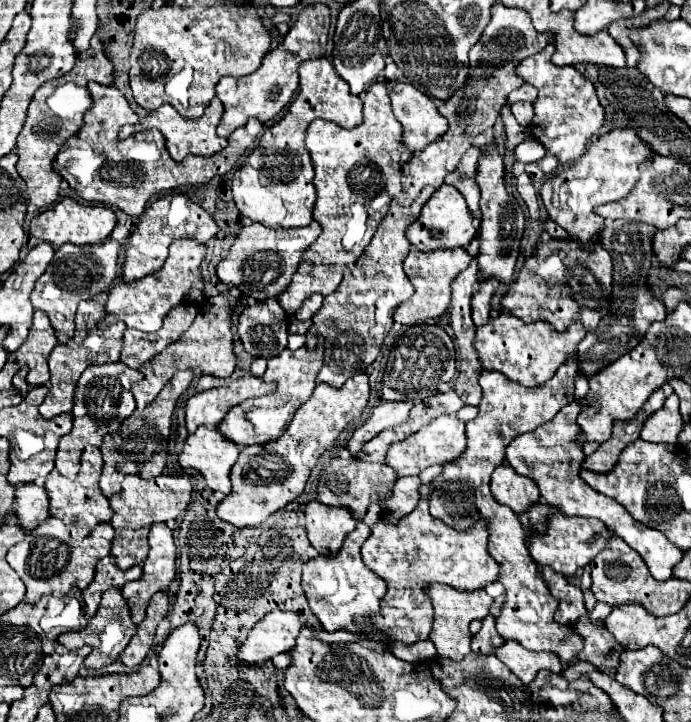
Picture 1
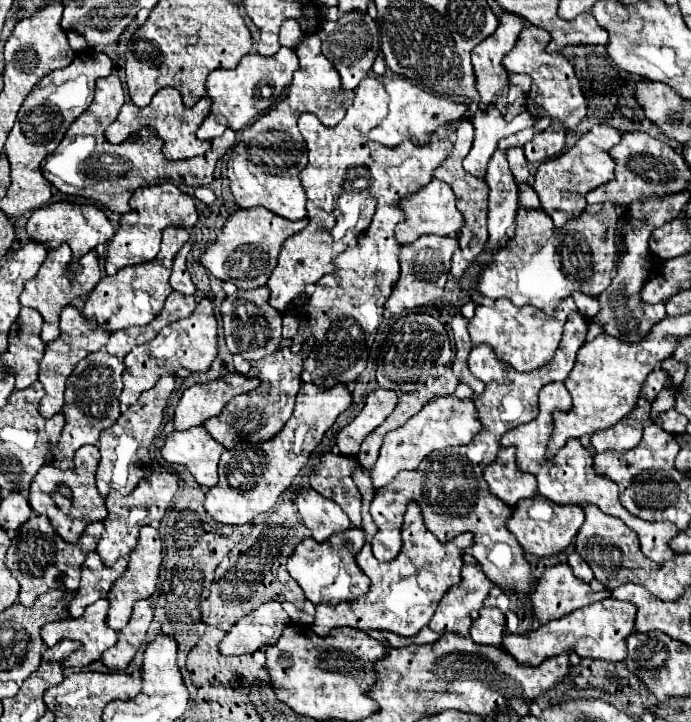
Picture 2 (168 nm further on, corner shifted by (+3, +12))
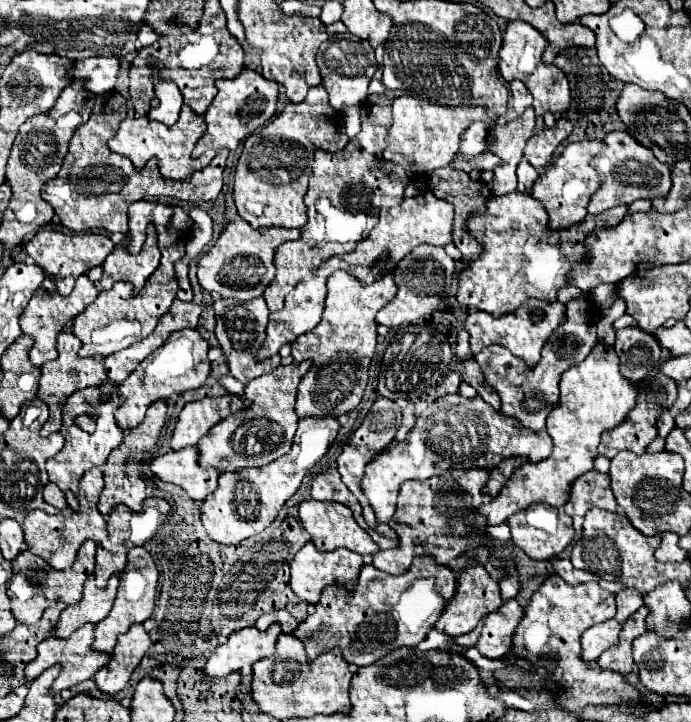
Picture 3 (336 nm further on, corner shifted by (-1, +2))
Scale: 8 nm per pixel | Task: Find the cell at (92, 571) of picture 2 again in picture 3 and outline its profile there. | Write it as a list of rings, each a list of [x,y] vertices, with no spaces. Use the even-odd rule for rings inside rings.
[[[90,576],[84,584],[84,594],[82,600],[74,606],[66,606],[60,614],[60,620],[54,628],[56,638],[68,638],[76,628],[92,622],[98,624],[104,620],[114,604],[116,598],[116,588],[118,588],[118,578],[112,576],[108,580],[106,588],[98,588],[94,582],[94,576]]]

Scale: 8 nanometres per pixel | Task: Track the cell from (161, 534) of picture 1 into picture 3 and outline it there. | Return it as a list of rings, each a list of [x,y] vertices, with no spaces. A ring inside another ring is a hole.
[[[144,548],[130,550],[126,570],[120,574],[120,586],[118,586],[116,602],[114,602],[108,618],[96,624],[94,642],[92,642],[94,650],[112,654],[112,650],[116,646],[116,638],[120,634],[130,630],[132,624],[142,624],[150,618],[150,614],[154,610],[154,602],[156,602],[156,582],[158,582],[158,570],[156,570],[156,564],[154,564],[152,556]]]

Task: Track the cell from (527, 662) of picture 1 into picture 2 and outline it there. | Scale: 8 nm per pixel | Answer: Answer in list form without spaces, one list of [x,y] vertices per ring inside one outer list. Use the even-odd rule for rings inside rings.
[[[606,598],[602,602],[594,602],[580,610],[574,610],[566,618],[558,618],[548,624],[542,624],[540,628],[530,630],[526,634],[508,634],[506,632],[502,646],[520,664],[532,666],[532,668],[542,664],[542,660],[546,660],[546,658],[560,656],[570,650],[584,658],[622,662],[626,658],[626,638],[634,630],[634,616],[636,616],[634,604]]]

